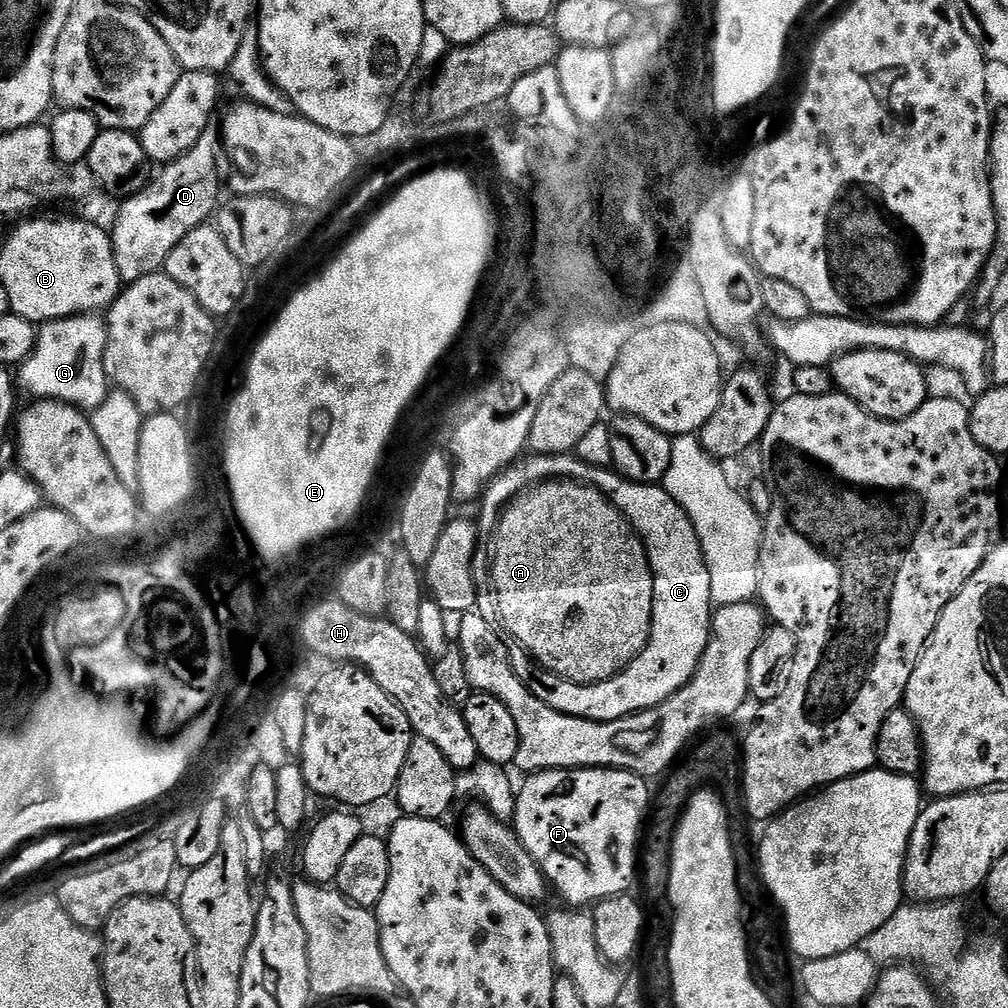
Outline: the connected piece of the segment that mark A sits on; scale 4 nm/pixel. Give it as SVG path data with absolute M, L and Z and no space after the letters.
M550 480L542 484L537 484L531 490L525 491L519 498L513 500L506 508L500 517L500 523L497 525L494 533L494 543L491 545L491 576L493 582L493 590L495 592L496 610L498 613L499 623L504 623L503 631L507 635L513 633L516 634L520 640L524 641L524 644L528 645L528 648L532 650L532 656L534 658L540 657L543 661L543 665L546 670L550 670L554 674L558 674L564 680L569 680L572 684L597 684L603 680L609 680L614 678L621 672L627 664L629 664L641 650L646 646L646 642L650 638L650 626L652 625L652 607L654 606L654 578L652 577L652 567L648 561L648 555L644 549L644 543L641 542L639 536L636 535L631 524L629 524L626 517L620 513L616 507L612 504L611 500L607 496L600 493L597 488L590 487L589 484L575 484L572 480Z

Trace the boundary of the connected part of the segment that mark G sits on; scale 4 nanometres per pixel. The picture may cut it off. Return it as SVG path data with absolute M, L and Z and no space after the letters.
M96 314L71 316L39 325L34 350L18 368L19 391L29 392L29 397L38 400L60 400L81 410L102 406L110 391L104 369L107 333L107 323Z

